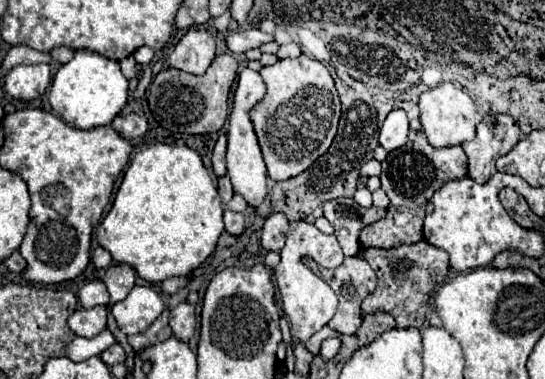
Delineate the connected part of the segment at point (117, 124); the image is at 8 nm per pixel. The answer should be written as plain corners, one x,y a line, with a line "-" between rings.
128,113
128,115
118,115
114,117
114,121
110,123
120,137
124,139
134,139
134,137
140,137
146,133
148,129
148,121
144,115
136,115
136,113

